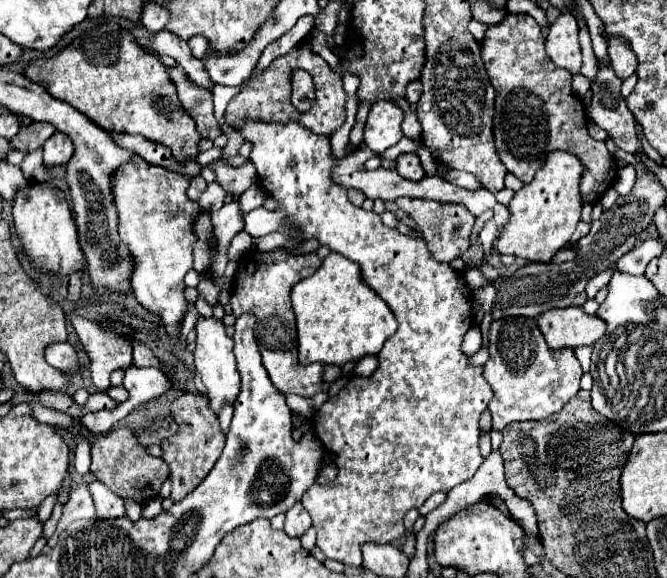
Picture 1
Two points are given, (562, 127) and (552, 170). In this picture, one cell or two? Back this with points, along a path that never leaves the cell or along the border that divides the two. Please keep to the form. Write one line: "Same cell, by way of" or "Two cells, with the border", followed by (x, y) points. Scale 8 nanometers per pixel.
Two cells, with the border (528, 184), (534, 179), (536, 172), (544, 165), (544, 160), (551, 151), (563, 150), (575, 154), (582, 161), (582, 164)

